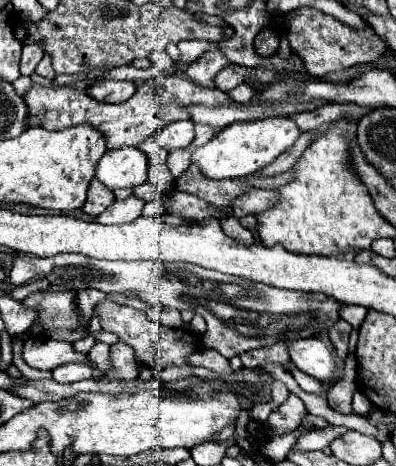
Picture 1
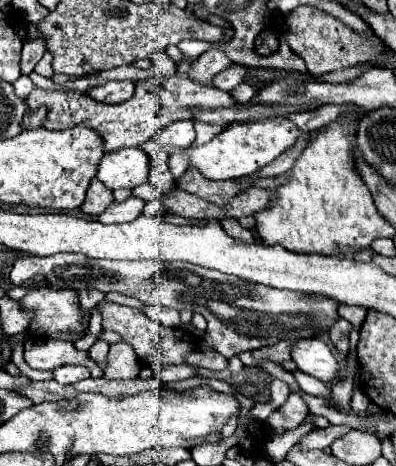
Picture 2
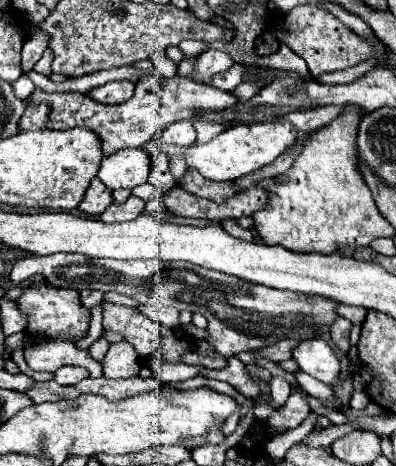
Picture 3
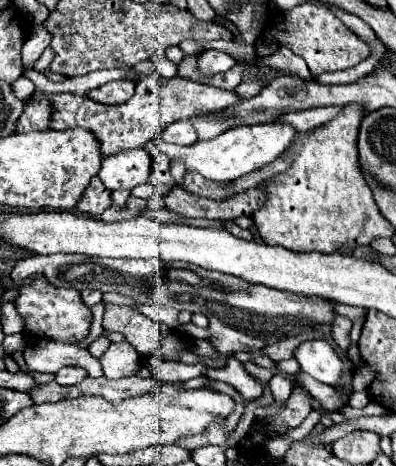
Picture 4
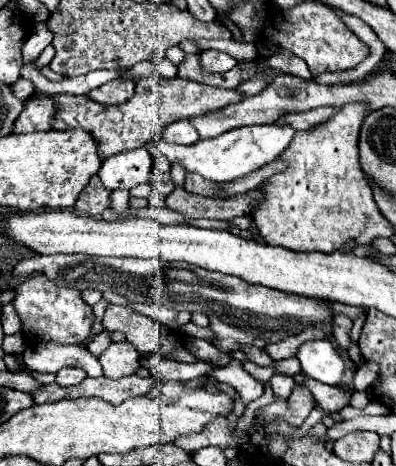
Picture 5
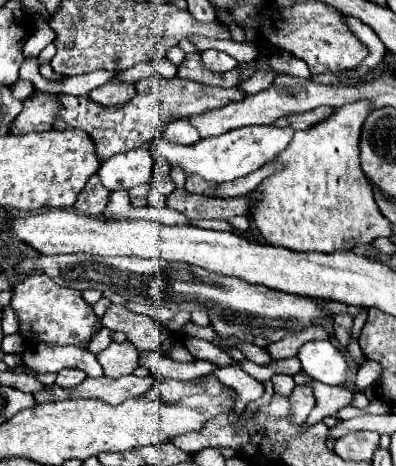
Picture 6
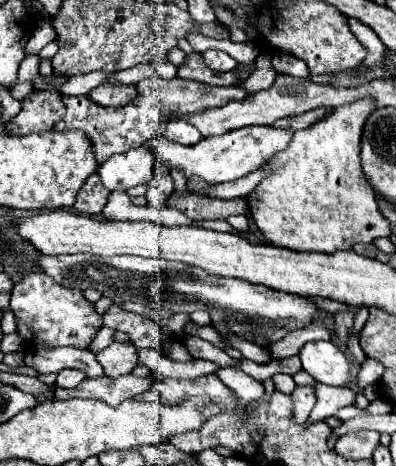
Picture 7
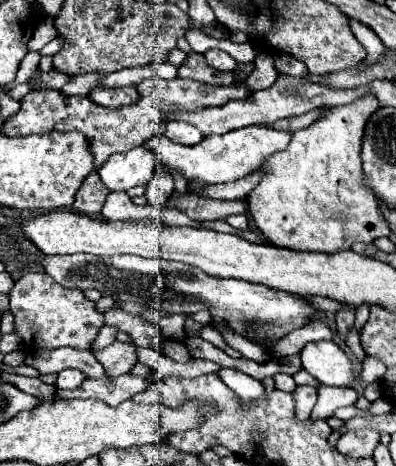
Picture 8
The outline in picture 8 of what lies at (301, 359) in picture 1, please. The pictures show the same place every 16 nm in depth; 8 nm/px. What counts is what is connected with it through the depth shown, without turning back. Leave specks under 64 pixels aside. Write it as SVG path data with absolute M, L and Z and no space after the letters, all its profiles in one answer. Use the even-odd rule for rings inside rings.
M332 340L306 344L300 356L304 370L308 370L316 380L326 386L348 388L354 386L354 382L358 380L350 356Z

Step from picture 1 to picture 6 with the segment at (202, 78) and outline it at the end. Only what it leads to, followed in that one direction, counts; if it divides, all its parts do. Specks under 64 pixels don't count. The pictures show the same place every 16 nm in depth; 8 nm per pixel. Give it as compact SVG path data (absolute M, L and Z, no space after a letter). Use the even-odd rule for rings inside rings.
M218 50L204 52L202 60L204 60L204 66L212 72L228 72L238 66L238 62L232 56L228 56L226 52L218 52Z

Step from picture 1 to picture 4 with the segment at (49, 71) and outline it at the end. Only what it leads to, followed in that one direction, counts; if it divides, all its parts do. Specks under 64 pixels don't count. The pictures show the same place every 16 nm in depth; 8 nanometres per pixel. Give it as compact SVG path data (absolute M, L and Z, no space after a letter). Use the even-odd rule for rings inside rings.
M48 46L44 52L42 53L39 60L35 63L34 68L39 72L45 72L46 70L50 70L50 64L54 58L54 51L50 46Z

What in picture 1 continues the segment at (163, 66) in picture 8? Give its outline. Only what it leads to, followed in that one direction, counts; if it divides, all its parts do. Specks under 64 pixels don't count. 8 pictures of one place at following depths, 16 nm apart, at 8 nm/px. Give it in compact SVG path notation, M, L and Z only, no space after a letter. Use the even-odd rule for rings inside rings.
M152 52L150 60L152 60L152 64L154 64L160 72L166 72L168 76L174 72L174 70L172 70L174 62L172 62L172 58L170 58L166 52Z

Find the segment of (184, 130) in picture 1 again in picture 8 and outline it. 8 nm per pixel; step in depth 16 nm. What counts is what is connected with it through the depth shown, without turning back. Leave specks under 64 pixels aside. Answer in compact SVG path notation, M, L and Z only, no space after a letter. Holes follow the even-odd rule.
M168 122L166 128L164 128L164 134L172 142L178 142L178 144L184 144L184 146L194 146L204 138L202 132L196 126L186 124L186 122Z

